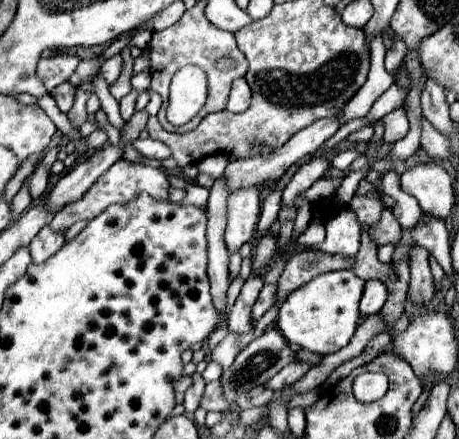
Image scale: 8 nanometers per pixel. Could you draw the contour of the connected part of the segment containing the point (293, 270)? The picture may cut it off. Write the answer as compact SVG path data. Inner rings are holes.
M300 249L296 251L288 263L284 273L278 279L278 303L282 303L294 289L302 287L310 279L322 273L338 271L338 269L352 269L354 257L344 255L330 255L314 249Z

